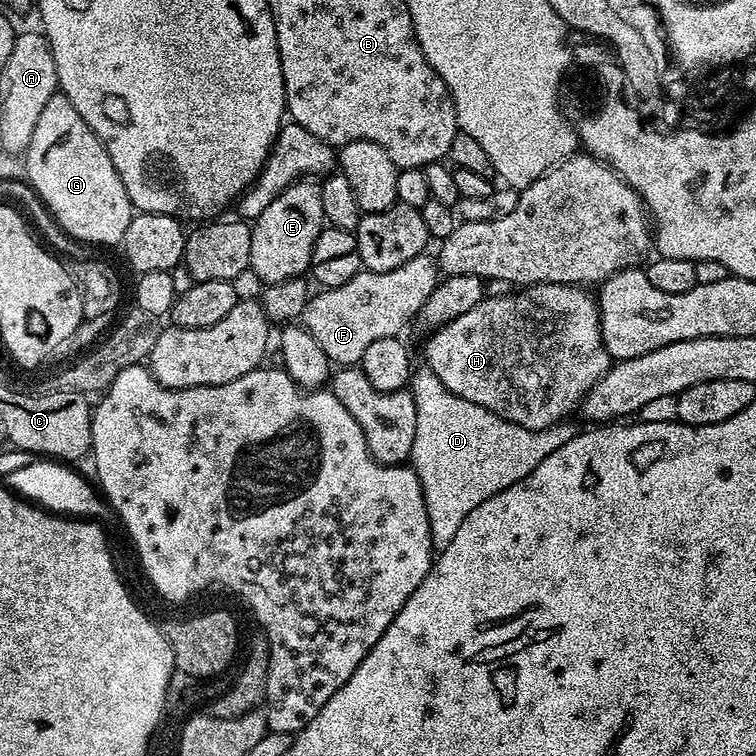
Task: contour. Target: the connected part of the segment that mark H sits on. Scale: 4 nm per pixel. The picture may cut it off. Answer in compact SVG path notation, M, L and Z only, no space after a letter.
M534 284L517 292L516 297L485 298L474 310L466 310L466 314L458 314L449 324L435 329L424 344L423 363L450 394L486 406L486 410L526 430L547 433L548 428L579 409L585 394L606 375L614 361L602 338L600 305L587 287Z

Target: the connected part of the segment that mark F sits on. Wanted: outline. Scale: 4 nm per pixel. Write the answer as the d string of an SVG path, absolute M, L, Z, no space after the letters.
M428 254L410 258L402 266L385 272L361 270L340 288L325 288L309 299L300 322L317 338L328 359L338 366L354 366L377 338L397 336L420 312L438 283L438 264Z

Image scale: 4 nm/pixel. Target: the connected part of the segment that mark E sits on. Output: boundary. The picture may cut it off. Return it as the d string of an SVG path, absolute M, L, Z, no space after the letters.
M305 178L291 184L257 220L251 221L252 241L250 242L250 262L248 266L258 274L265 284L286 282L303 277L312 267L314 242L325 228L322 214L322 194L320 184Z

